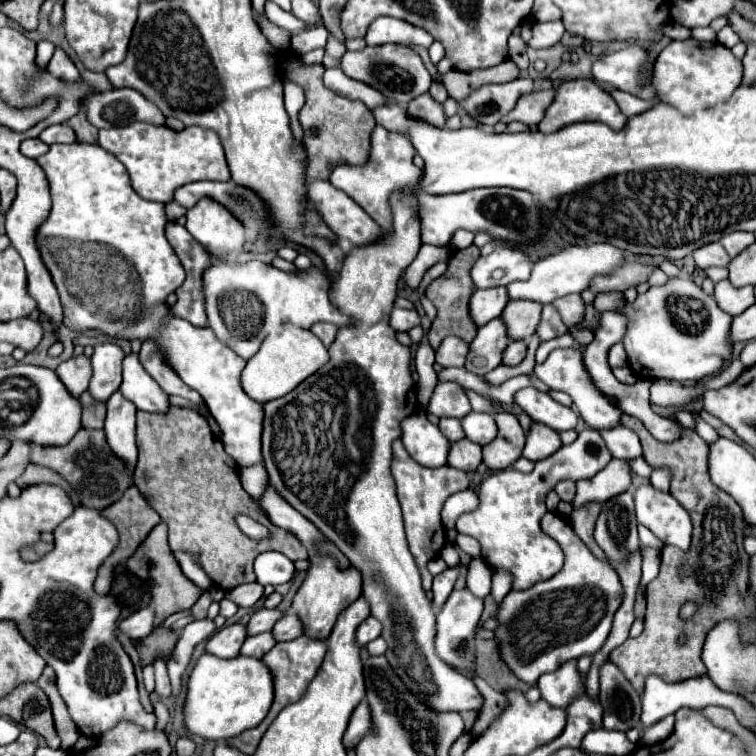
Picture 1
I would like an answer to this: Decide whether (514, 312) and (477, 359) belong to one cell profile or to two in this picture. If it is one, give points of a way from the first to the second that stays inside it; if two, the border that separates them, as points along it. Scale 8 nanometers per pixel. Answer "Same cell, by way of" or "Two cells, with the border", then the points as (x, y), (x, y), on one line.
Two cells, with the border (499, 317), (502, 319), (503, 325), (506, 327), (507, 337), (511, 341)

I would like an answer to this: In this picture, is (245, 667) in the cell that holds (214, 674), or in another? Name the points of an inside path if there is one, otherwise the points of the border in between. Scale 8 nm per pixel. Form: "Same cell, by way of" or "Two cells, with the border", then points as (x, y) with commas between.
Same cell, by way of (230, 668)

